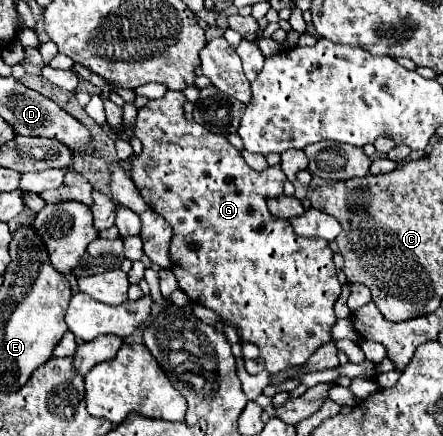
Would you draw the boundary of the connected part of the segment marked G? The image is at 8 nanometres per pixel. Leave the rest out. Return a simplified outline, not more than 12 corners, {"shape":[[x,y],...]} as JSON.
{"shape":[[139,110],[131,180],[173,228],[191,302],[271,374],[331,340],[333,252],[271,216],[249,168],[185,118]]}

